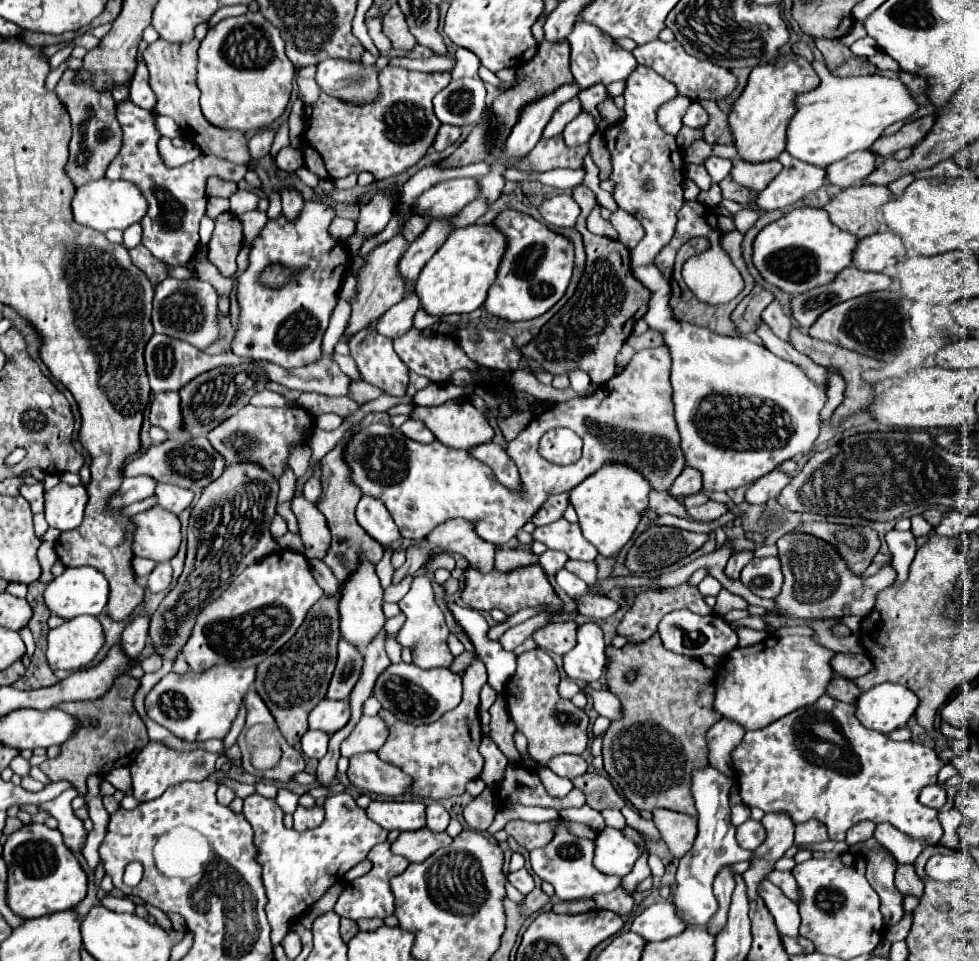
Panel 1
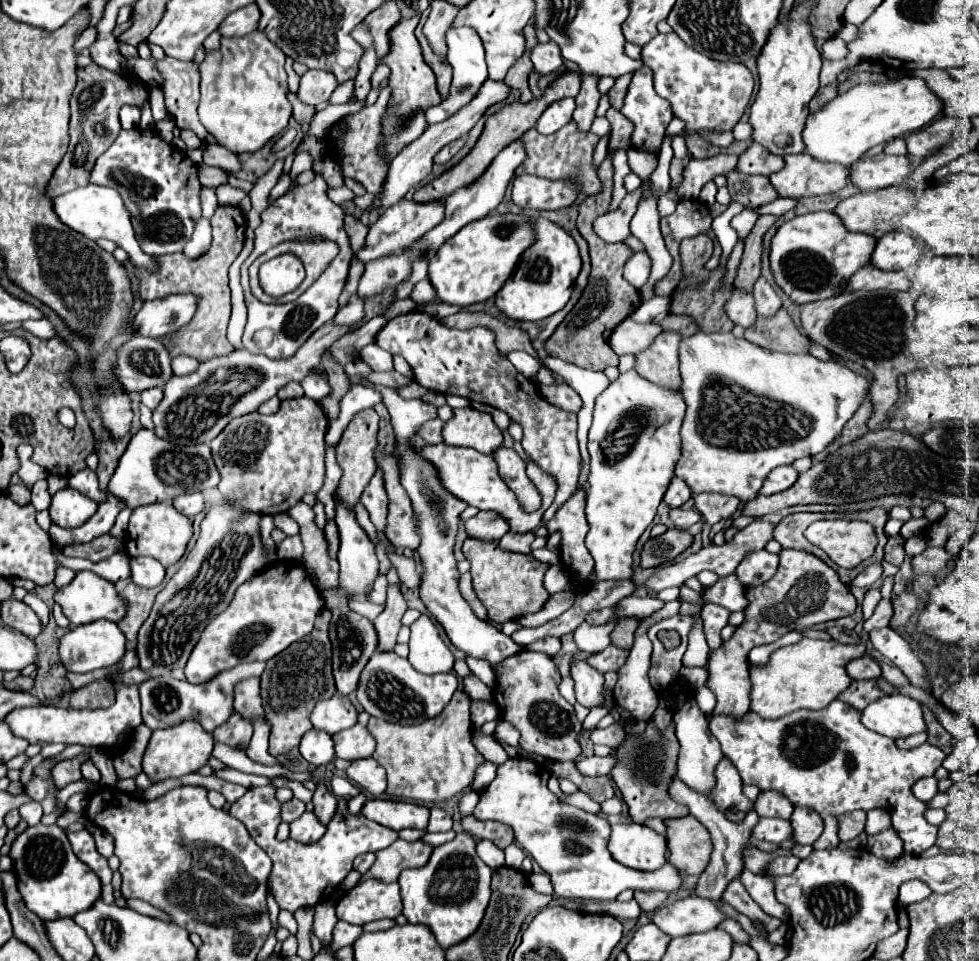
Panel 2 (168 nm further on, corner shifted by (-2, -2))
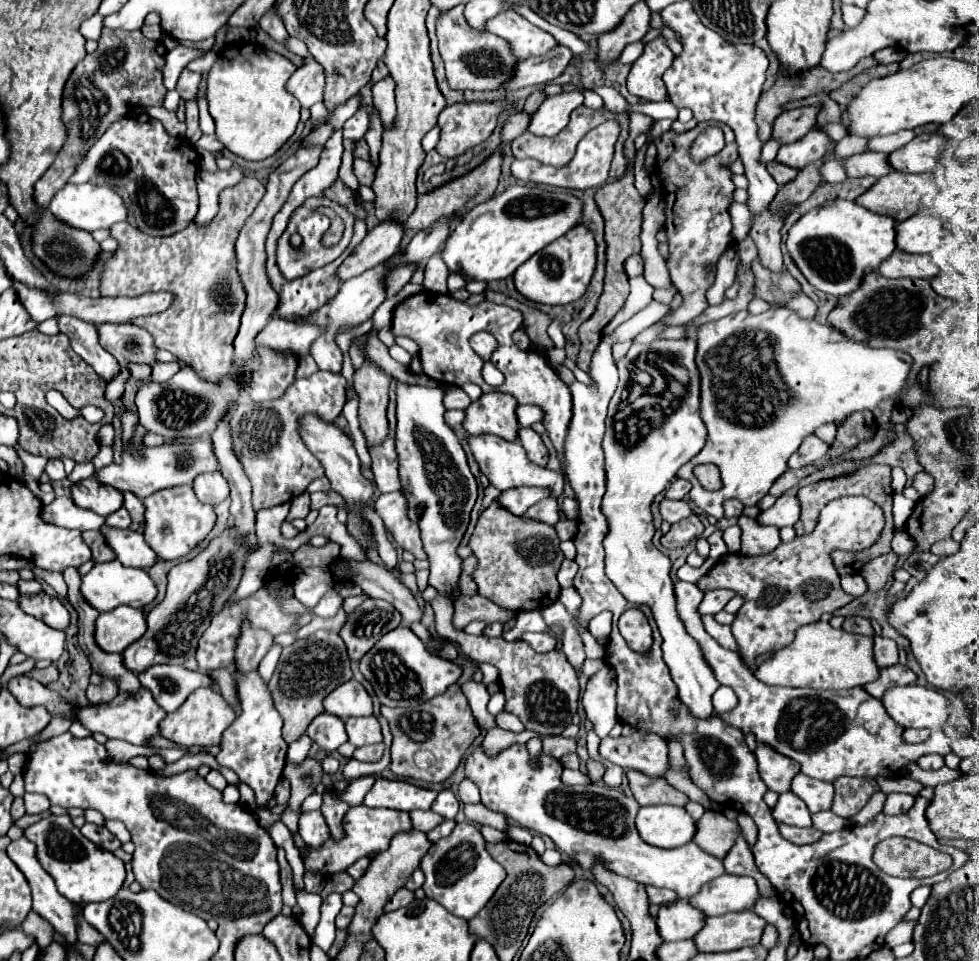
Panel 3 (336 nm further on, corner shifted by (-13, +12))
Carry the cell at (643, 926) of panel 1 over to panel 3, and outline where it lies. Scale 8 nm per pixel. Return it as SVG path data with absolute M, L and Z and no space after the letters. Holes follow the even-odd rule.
M724 874L704 884L698 894L688 902L696 906L704 916L722 916L728 912L742 912L754 906L758 900L756 882L748 876Z

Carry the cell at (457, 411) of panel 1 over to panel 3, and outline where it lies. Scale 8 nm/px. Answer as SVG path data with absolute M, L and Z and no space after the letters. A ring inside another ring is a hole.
M502 392L482 394L466 408L466 418L462 422L468 434L494 434L504 440L516 440L518 422L514 408L518 406L516 398Z

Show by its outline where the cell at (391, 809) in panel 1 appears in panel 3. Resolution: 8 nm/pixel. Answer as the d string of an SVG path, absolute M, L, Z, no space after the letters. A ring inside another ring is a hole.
M378 778L372 786L372 790L366 794L364 804L366 806L384 806L392 810L412 812L412 810L430 810L432 802L436 800L438 792L418 788L410 782L402 780L382 780Z

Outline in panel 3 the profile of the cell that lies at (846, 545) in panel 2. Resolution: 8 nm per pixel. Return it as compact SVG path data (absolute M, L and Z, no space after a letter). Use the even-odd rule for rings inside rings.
M844 496L838 500L828 502L818 516L816 528L804 536L796 536L792 542L782 544L776 554L768 554L766 558L748 558L744 554L726 554L708 576L704 576L698 586L702 590L712 588L730 588L736 594L744 598L744 606L738 610L736 620L732 622L732 634L738 644L738 654L744 660L744 664L750 668L750 672L756 672L756 658L758 654L764 654L766 650L780 650L786 646L786 640L792 640L796 630L804 624L816 622L824 612L834 612L854 600L852 594L846 594L840 586L840 574L832 562L830 552L832 550L848 550L848 552L860 552L870 548L884 530L884 514L878 504L874 504L866 496Z

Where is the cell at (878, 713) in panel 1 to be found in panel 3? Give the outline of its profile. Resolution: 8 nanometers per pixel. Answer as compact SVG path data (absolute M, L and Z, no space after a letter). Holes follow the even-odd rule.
M918 684L888 688L882 704L890 718L904 728L936 730L948 720L948 700L944 694Z

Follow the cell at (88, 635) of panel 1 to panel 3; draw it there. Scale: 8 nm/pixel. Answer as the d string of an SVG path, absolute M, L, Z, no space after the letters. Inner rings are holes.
M118 606L116 610L110 610L110 612L104 612L104 614L98 616L94 640L104 652L124 652L144 632L146 632L146 620L144 620L142 610L132 608L132 606Z

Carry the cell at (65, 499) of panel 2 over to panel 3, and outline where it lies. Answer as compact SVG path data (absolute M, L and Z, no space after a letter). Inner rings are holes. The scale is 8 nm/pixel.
M86 478L72 484L70 492L76 506L92 510L100 516L108 516L122 506L122 494L116 488L104 486L94 478Z

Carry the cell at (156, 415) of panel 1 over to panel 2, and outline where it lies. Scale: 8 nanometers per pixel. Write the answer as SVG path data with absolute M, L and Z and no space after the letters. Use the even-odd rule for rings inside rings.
M147 388L145 392L141 392L141 402L147 406L147 408L155 408L163 398L163 388Z

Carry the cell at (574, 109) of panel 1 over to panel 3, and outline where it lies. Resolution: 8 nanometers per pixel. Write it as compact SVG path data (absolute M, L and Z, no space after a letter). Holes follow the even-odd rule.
M562 92L556 96L548 96L542 102L542 106L534 112L528 130L536 136L556 136L568 124L570 112L578 108L582 102L584 96L580 92Z

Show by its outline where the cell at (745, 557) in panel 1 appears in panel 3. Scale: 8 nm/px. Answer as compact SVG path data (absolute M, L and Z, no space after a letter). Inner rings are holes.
M716 588L716 590L708 590L702 604L700 604L700 614L716 614L720 612L730 598L734 598L736 592L734 590L724 590L724 588Z

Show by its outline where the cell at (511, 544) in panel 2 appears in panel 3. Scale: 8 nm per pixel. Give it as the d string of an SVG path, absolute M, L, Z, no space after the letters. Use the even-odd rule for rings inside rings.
M544 498L540 500L536 506L532 506L524 518L528 520L536 520L536 522L544 522L548 526L554 526L558 520L560 520L560 514L558 514L558 502L552 502L552 498Z

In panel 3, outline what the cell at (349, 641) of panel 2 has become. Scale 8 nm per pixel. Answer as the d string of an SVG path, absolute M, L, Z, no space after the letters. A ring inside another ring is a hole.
M374 600L374 610L354 610L346 616L340 638L348 648L348 656L358 662L388 630L394 630L400 624L400 612L392 604Z

